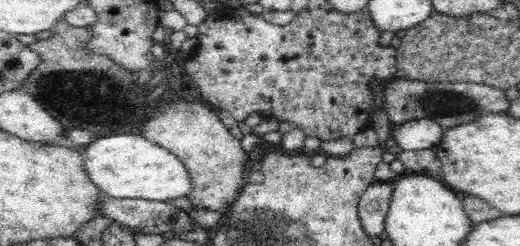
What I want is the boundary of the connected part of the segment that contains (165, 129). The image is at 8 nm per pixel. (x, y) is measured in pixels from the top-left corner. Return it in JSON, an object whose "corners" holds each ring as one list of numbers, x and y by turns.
{"corners":[[172,95,168,99,169,102,162,102,160,108,154,112,154,116,142,124,140,134,148,142,158,144,158,146,169,150,185,164,186,170,192,179,191,191,185,196,194,204,195,208,217,210,220,213,230,210,232,203,241,193,242,187,247,183,247,177,244,177,244,172,246,172,248,152,240,147,240,140,232,136,229,129,218,118,218,115,205,102,190,104,190,102,179,100]]}

